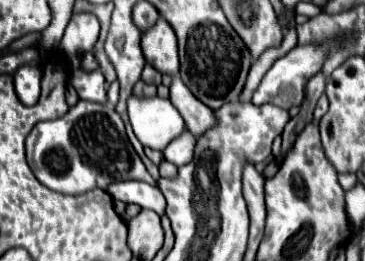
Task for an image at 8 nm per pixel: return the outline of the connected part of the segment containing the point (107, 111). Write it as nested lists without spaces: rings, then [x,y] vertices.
[[[78,101],[60,119],[36,123],[26,137],[26,159],[42,185],[64,195],[80,195],[94,187],[106,189],[110,183],[130,179],[158,185],[132,149],[120,115],[108,105],[90,101]]]

